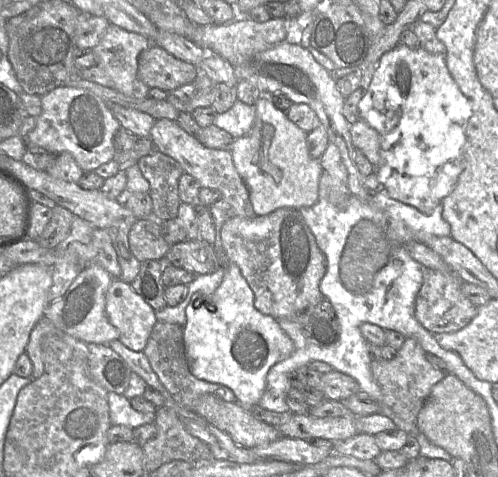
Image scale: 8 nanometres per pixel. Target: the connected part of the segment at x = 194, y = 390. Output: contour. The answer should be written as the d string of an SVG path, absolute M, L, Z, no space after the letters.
M158 321L152 329L143 353L161 384L180 406L191 408L195 399L203 395L213 395L226 402L238 403L235 394L228 387L202 381L192 375L185 353L183 327Z

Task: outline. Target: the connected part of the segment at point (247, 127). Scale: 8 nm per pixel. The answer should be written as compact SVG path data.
M237 100L228 111L217 114L213 125L225 130L236 139L250 132L255 116L255 105L247 105Z

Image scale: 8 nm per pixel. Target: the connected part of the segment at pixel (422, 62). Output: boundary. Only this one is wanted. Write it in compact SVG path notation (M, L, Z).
M397 45L390 51L384 53L380 58L378 66L374 72L371 83L358 104L360 119L364 120L369 126L374 128L380 136L381 163L375 166L375 174L379 182L385 187L385 192L398 201L412 205L421 211L430 211L441 204L443 199L454 189L458 177L464 168L464 151L466 145L466 123L472 115L472 106L469 99L463 95L458 85L449 73L445 55L432 54L423 48L409 48Z

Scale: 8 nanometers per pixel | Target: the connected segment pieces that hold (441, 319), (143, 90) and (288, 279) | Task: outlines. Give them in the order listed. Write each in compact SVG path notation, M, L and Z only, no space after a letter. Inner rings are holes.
M424 269L424 279L415 301L416 319L433 334L455 332L470 323L481 306L473 304L462 292L463 280L456 274Z
M109 25L98 44L92 48L96 66L103 69L112 79L115 89L129 98L145 99L148 97L149 88L137 77L138 58L146 51L151 41L136 33L127 32L116 25Z
M283 207L276 209L270 214L263 216L256 215L255 217L252 218L234 216L230 218L227 222L225 222L221 230L221 237L224 248L228 255L229 262L236 264L240 268L243 277L246 279L246 281L248 282L250 288L254 293L255 308L262 314L272 316L277 320L279 318L285 318L287 320L296 322L301 326L305 327L310 321L314 308L324 297L324 295L320 292L320 282L326 271L326 259L322 251L317 246L315 237L312 234L308 225L306 224L300 212L300 209L292 208L292 207Z

